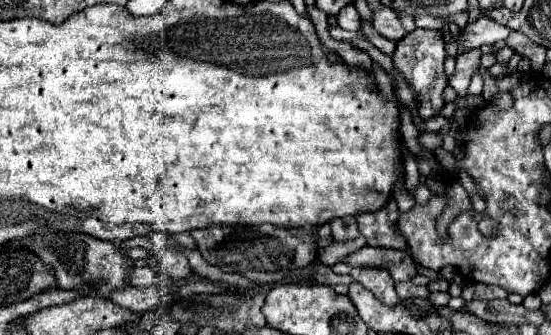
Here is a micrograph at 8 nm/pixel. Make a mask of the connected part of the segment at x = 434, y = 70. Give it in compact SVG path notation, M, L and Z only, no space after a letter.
M415 29L403 37L403 41L397 43L397 49L393 53L395 67L405 75L409 87L413 89L419 105L421 119L431 119L441 113L445 101L443 101L443 89L447 87L447 75L445 75L445 45L441 39L441 31L425 31Z

